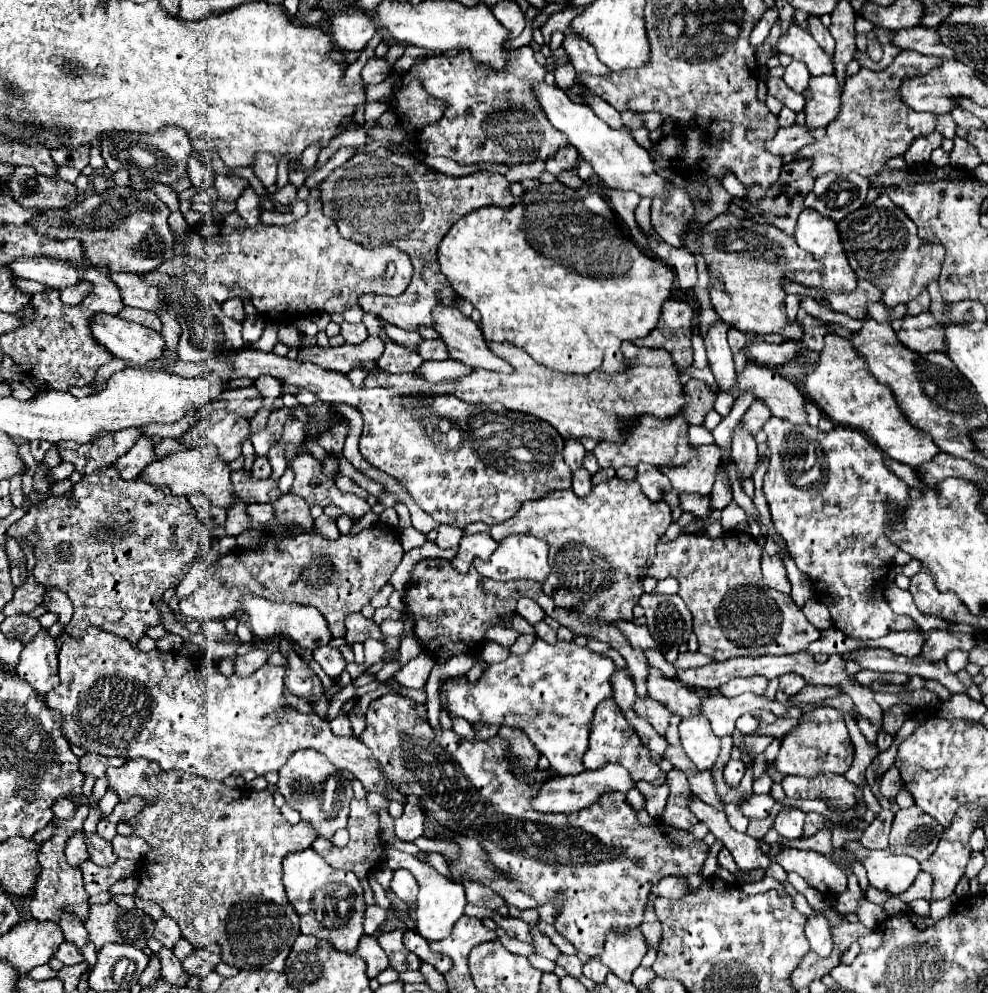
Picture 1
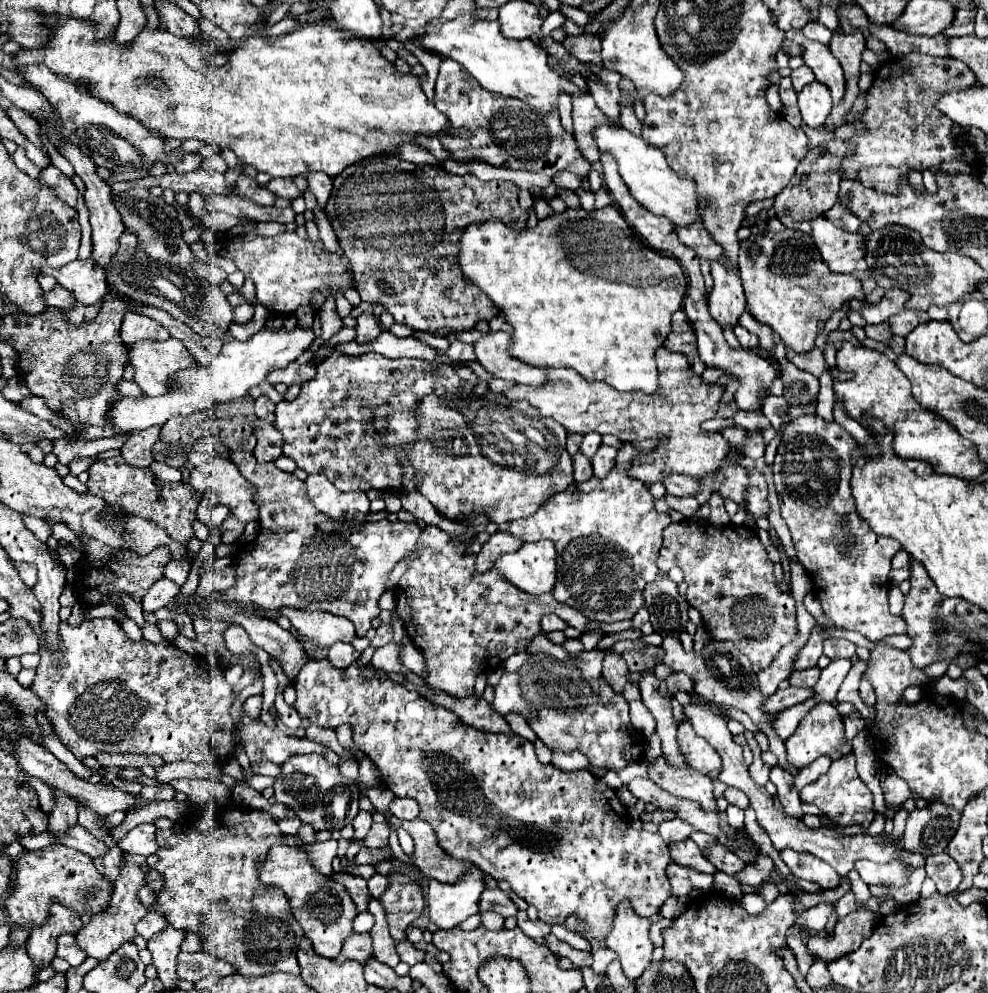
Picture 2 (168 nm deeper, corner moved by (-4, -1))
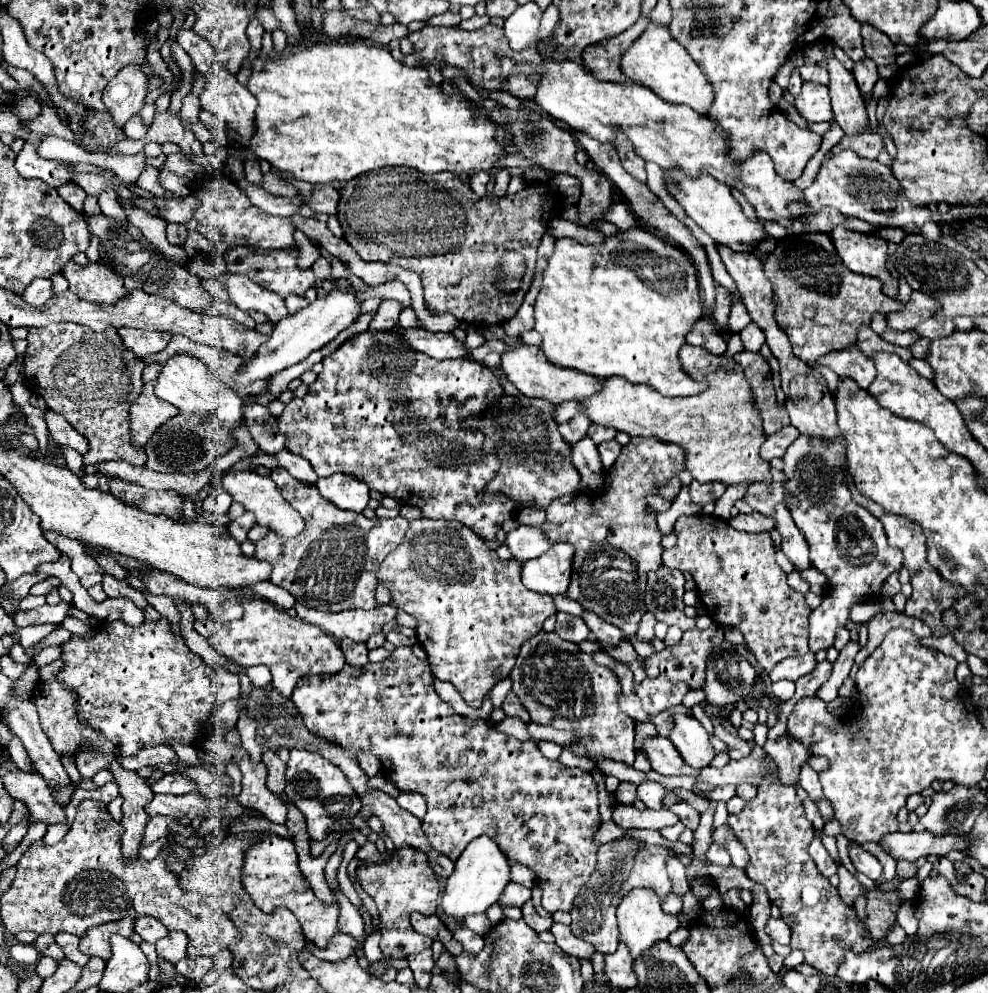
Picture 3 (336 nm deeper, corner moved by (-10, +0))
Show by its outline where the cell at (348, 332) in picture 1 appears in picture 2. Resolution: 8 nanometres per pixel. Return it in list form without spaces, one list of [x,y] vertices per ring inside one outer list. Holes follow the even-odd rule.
[[[360,314],[358,324],[356,324],[356,342],[364,344],[368,340],[374,340],[378,334],[380,334],[380,328],[378,328],[378,322],[374,320],[374,316]]]

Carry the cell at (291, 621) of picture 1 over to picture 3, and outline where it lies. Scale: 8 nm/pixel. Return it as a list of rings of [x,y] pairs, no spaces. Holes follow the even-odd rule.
[[[296,603],[296,613],[302,621],[318,625],[334,639],[352,639],[356,643],[366,643],[368,637],[382,631],[382,627],[396,617],[394,605],[378,605],[372,611],[354,609],[354,611],[340,611],[340,613],[322,613],[316,609],[308,609]]]

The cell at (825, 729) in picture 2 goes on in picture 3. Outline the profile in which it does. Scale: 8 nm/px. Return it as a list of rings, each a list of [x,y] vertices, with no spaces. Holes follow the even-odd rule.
[[[806,697],[800,699],[794,707],[794,711],[788,717],[788,731],[792,737],[800,739],[804,745],[810,747],[810,737],[814,725],[824,725],[824,727],[836,727],[838,717],[828,713],[826,703],[816,697]]]

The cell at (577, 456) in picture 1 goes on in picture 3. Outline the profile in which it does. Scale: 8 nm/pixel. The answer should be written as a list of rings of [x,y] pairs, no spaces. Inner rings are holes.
[[[578,413],[576,417],[572,417],[570,421],[566,421],[566,423],[562,423],[560,427],[558,427],[558,431],[560,431],[560,435],[568,441],[568,443],[576,443],[576,441],[580,441],[584,435],[586,435],[586,429],[590,427],[590,419],[584,415],[584,413]]]

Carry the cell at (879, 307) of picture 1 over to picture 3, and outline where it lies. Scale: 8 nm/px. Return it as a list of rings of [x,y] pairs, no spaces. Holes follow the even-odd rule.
[[[926,319],[924,323],[920,323],[920,327],[916,327],[916,331],[920,337],[926,337],[932,341],[932,339],[942,337],[942,335],[952,335],[952,331],[956,331],[956,325],[952,319],[948,319],[948,321]]]

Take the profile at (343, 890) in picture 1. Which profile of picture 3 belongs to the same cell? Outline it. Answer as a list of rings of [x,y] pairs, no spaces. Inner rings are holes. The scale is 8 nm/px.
[[[260,833],[258,841],[252,843],[252,847],[248,847],[244,853],[242,885],[262,911],[272,913],[276,907],[290,909],[298,917],[306,939],[310,939],[314,945],[326,947],[328,939],[336,933],[338,905],[324,905],[320,899],[316,899],[316,895],[312,893],[310,885],[298,869],[298,855],[290,839],[282,839],[274,833]]]

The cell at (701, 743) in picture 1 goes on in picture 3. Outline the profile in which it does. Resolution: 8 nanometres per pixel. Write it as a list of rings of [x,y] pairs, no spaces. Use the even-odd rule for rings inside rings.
[[[684,713],[672,715],[672,723],[674,727],[670,729],[668,739],[684,757],[684,763],[696,769],[708,767],[716,753],[708,741],[708,731],[702,727],[702,723],[694,715]]]

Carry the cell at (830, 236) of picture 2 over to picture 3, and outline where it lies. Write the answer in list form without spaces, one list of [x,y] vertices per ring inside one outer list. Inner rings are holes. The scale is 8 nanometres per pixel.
[[[842,225],[834,227],[830,237],[838,255],[842,257],[844,265],[850,271],[876,277],[886,285],[886,293],[890,297],[898,295],[898,279],[894,279],[890,275],[890,269],[886,267],[888,243],[882,237],[850,231]],[[888,283],[890,283],[890,291],[888,291]]]

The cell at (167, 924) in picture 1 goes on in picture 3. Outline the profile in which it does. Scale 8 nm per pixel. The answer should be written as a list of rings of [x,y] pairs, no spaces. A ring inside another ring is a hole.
[[[144,915],[134,921],[134,933],[138,933],[148,943],[156,943],[164,935],[168,935],[168,929],[164,929],[164,925],[158,919]]]

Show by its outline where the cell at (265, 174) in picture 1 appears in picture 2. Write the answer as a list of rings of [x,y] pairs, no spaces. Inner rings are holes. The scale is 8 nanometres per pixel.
[[[294,176],[290,180],[278,180],[278,178],[274,178],[274,180],[270,180],[268,188],[276,196],[294,200],[294,198],[298,198],[298,196],[302,196],[306,192],[306,178],[304,176]]]

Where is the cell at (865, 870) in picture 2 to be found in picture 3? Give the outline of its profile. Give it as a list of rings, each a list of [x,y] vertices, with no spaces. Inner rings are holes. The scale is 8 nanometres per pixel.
[[[850,843],[848,845],[848,853],[850,853],[850,861],[854,863],[856,871],[868,875],[872,881],[876,881],[880,875],[882,875],[882,865],[880,861],[870,855],[866,849],[862,849],[862,845],[858,843]]]

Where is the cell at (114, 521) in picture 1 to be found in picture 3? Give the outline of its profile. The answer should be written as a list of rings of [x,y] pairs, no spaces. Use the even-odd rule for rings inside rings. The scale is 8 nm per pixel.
[[[110,479],[110,489],[120,491],[120,499],[138,505],[138,509],[146,513],[160,513],[168,517],[176,517],[182,511],[182,495],[176,491],[150,491],[136,483],[128,483],[124,479]]]

